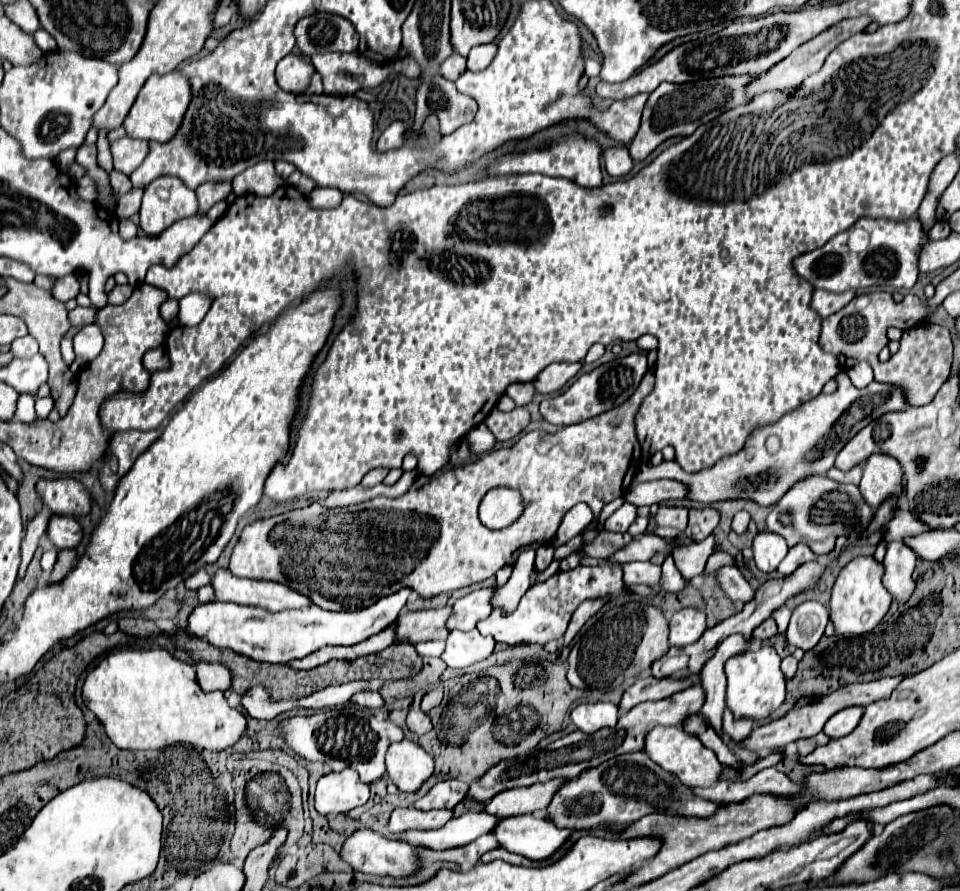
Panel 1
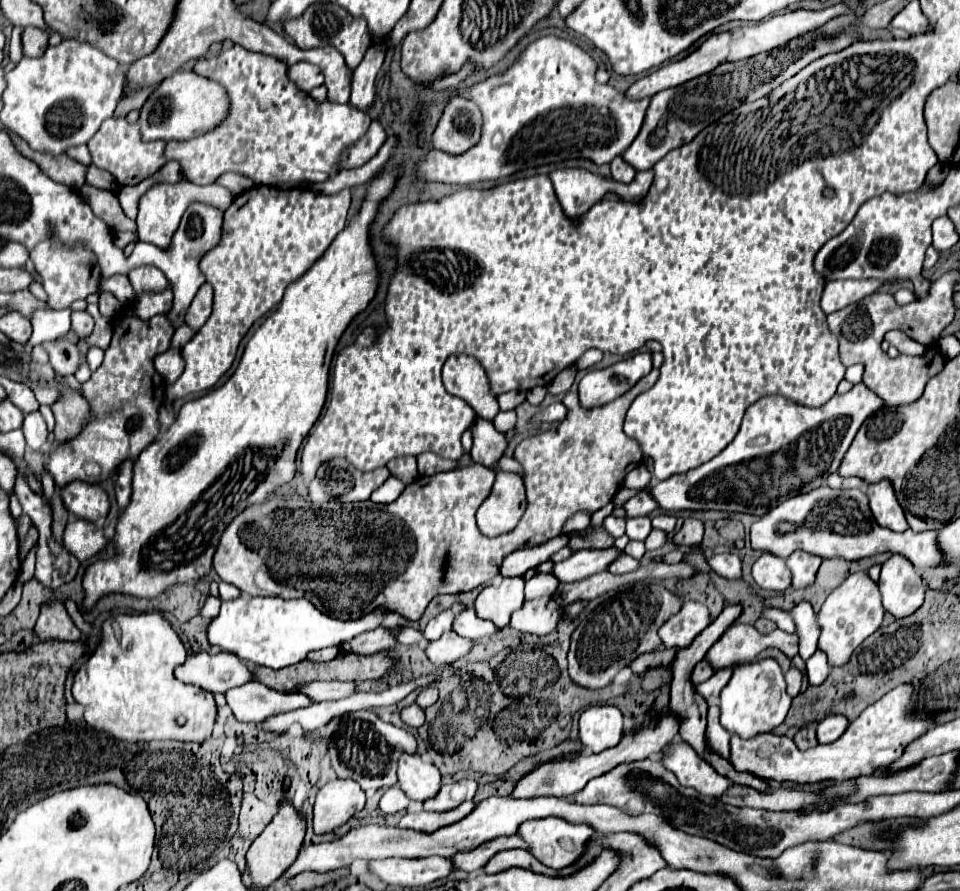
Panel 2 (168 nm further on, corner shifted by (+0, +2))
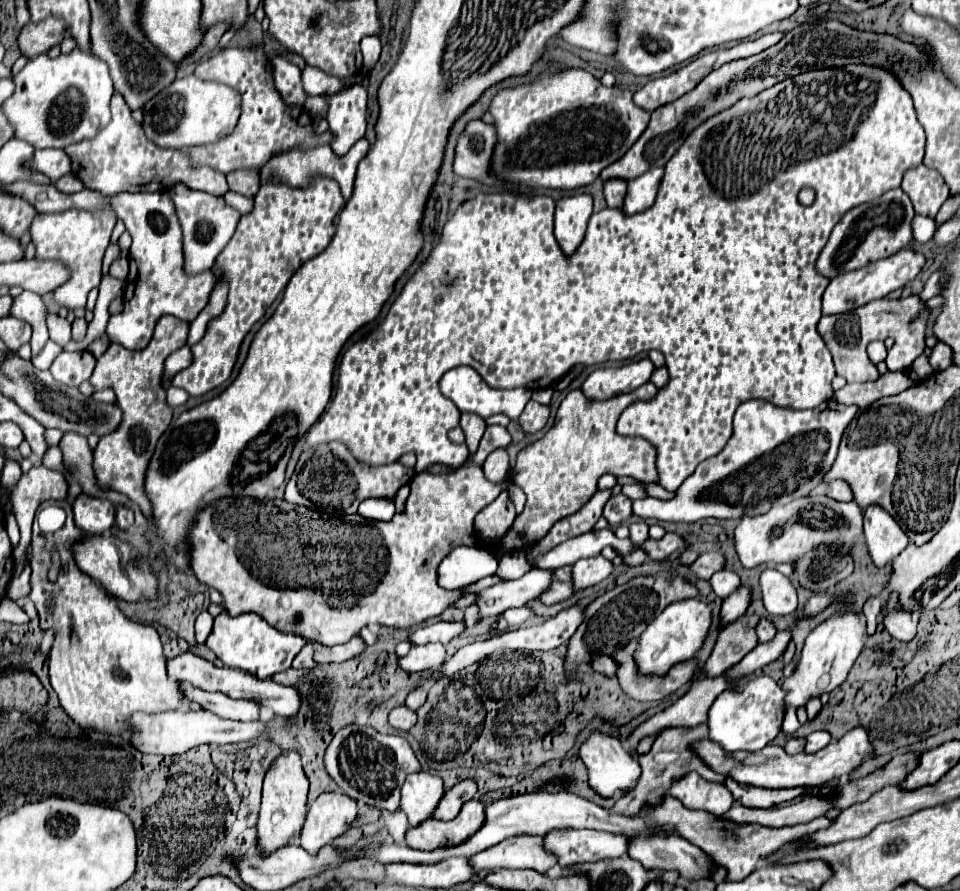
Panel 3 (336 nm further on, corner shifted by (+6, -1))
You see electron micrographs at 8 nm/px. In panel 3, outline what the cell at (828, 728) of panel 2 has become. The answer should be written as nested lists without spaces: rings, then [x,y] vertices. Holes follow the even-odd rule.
[[[814,731],[806,737],[806,753],[816,753],[820,749],[824,749],[824,745],[828,745],[832,739],[832,735],[828,735],[828,731]]]

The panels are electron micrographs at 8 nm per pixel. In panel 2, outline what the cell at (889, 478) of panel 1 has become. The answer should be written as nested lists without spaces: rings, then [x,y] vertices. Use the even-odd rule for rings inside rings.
[[[882,480],[878,484],[868,484],[868,498],[870,498],[870,508],[874,514],[874,520],[890,528],[894,532],[904,532],[908,528],[908,522],[904,518],[904,512],[896,500],[894,488],[888,480]]]

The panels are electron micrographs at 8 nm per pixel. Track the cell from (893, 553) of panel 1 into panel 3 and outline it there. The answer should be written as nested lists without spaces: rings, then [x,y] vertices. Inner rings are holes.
[[[896,591],[890,595],[890,601],[888,601],[888,605],[886,605],[884,627],[888,629],[888,633],[890,633],[894,639],[908,641],[908,639],[912,639],[912,637],[916,635],[916,625],[918,625],[920,613],[904,611],[894,597],[898,597]]]

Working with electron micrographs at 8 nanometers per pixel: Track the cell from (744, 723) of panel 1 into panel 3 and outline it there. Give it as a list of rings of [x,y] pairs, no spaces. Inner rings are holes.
[[[858,725],[852,727],[842,739],[834,739],[830,745],[826,745],[822,751],[808,755],[808,753],[798,753],[798,755],[788,755],[784,747],[780,745],[768,745],[764,747],[762,755],[766,757],[764,765],[750,765],[746,767],[742,761],[736,761],[732,755],[728,755],[718,743],[714,741],[700,741],[694,745],[696,753],[708,763],[716,773],[722,775],[732,775],[738,783],[746,785],[756,785],[756,787],[766,787],[766,789],[790,789],[790,787],[820,787],[826,785],[834,779],[840,779],[842,775],[850,775],[856,767],[862,765],[866,757],[874,753],[874,745],[868,741],[868,729]]]

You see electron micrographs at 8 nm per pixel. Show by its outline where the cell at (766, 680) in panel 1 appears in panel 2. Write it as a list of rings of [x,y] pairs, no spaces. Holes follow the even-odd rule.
[[[766,658],[754,664],[742,664],[736,666],[730,682],[720,692],[720,724],[730,734],[738,734],[748,740],[762,732],[772,732],[774,728],[778,728],[790,710],[790,702],[792,698],[786,692],[784,674],[776,660]]]

